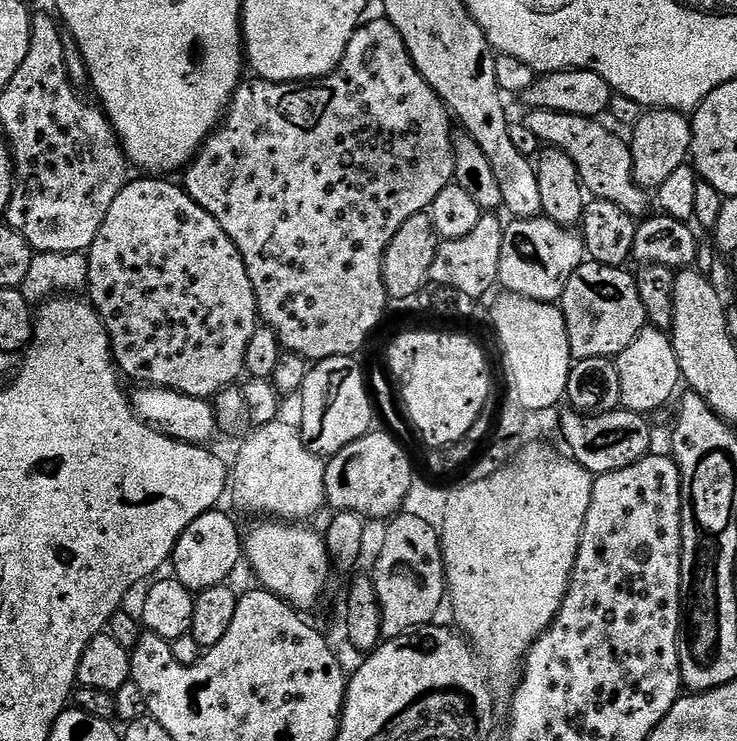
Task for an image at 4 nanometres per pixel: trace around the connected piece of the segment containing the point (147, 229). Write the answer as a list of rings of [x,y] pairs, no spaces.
[[[144,178],[148,180],[129,179],[124,188],[114,198],[110,206],[110,214],[106,214],[106,222],[102,222],[102,230],[98,230],[98,238],[89,246],[86,253],[88,257],[88,281],[86,285],[87,299],[100,316],[101,322],[106,326],[108,337],[112,343],[112,359],[119,371],[128,376],[140,386],[153,388],[169,388],[178,390],[182,394],[190,394],[194,398],[207,400],[215,398],[224,388],[231,388],[237,383],[241,375],[245,375],[246,346],[250,346],[250,338],[254,338],[258,327],[258,313],[256,310],[256,295],[254,286],[250,282],[250,274],[246,274],[246,266],[242,262],[242,254],[230,242],[226,230],[218,226],[194,198],[184,191],[179,183],[171,184],[168,178]]]

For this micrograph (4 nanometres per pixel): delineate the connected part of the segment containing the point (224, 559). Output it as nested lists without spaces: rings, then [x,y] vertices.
[[[213,510],[202,514],[198,518],[194,518],[194,522],[190,522],[190,526],[186,526],[186,530],[178,538],[178,542],[172,551],[170,561],[171,575],[182,586],[186,586],[195,594],[206,590],[210,586],[218,586],[225,583],[229,578],[228,575],[242,564],[242,532],[236,529],[236,524],[221,510]]]

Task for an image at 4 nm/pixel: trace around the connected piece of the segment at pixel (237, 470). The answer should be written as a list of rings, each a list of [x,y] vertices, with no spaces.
[[[281,418],[269,424],[257,425],[252,430],[254,432],[249,431],[245,435],[247,438],[240,442],[238,458],[232,467],[230,498],[232,496],[240,509],[258,514],[257,516],[275,518],[285,522],[304,522],[307,521],[307,516],[312,516],[320,507],[325,507],[325,461],[309,450],[299,427],[295,423],[287,424],[286,420]]]

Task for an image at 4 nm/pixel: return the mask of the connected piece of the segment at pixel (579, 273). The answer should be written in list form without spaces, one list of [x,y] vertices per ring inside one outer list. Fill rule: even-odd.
[[[585,262],[574,270],[574,274],[570,274],[570,282],[566,282],[558,307],[566,318],[573,361],[620,356],[649,323],[639,298],[636,277],[628,271],[627,267]]]

